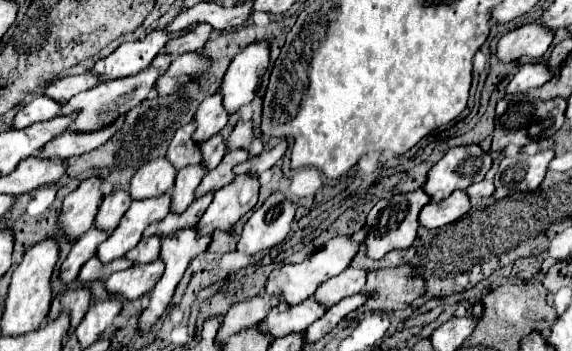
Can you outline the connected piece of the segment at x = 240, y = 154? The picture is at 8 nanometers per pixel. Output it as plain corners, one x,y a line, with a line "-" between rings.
236,150
236,152
228,152
224,156
224,160
210,172
206,172
206,176
202,178
200,186
196,188
196,198
202,198
208,192
214,192
226,184
230,184
234,180
234,172
232,168
236,164
242,164
248,160
248,152
246,150

